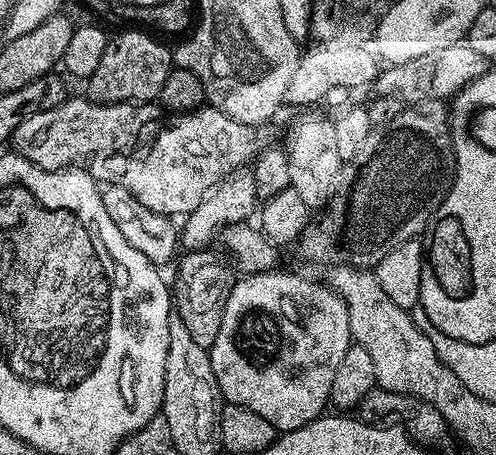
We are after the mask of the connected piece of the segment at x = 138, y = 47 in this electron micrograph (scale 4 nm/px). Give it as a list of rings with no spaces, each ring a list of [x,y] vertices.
[[[139,31],[143,32],[123,32],[116,40],[115,37],[108,39],[101,63],[89,77],[90,99],[98,100],[101,104],[151,102],[162,93],[165,78],[169,78],[173,67],[172,49],[170,47],[167,49],[161,41],[154,40],[159,38],[150,31]]]

